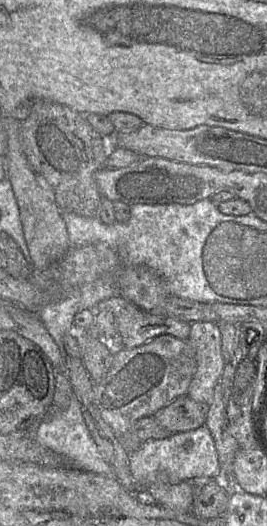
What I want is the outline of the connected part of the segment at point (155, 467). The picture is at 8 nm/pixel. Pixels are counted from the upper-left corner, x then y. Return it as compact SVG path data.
M205 425L191 431L173 433L164 439L147 440L128 454L130 472L138 488L135 494L141 499L145 499L149 487L155 482L176 485L182 481L191 481L198 488L204 481L216 480L219 485L230 490L238 489L233 471L230 479L221 472L213 436Z

